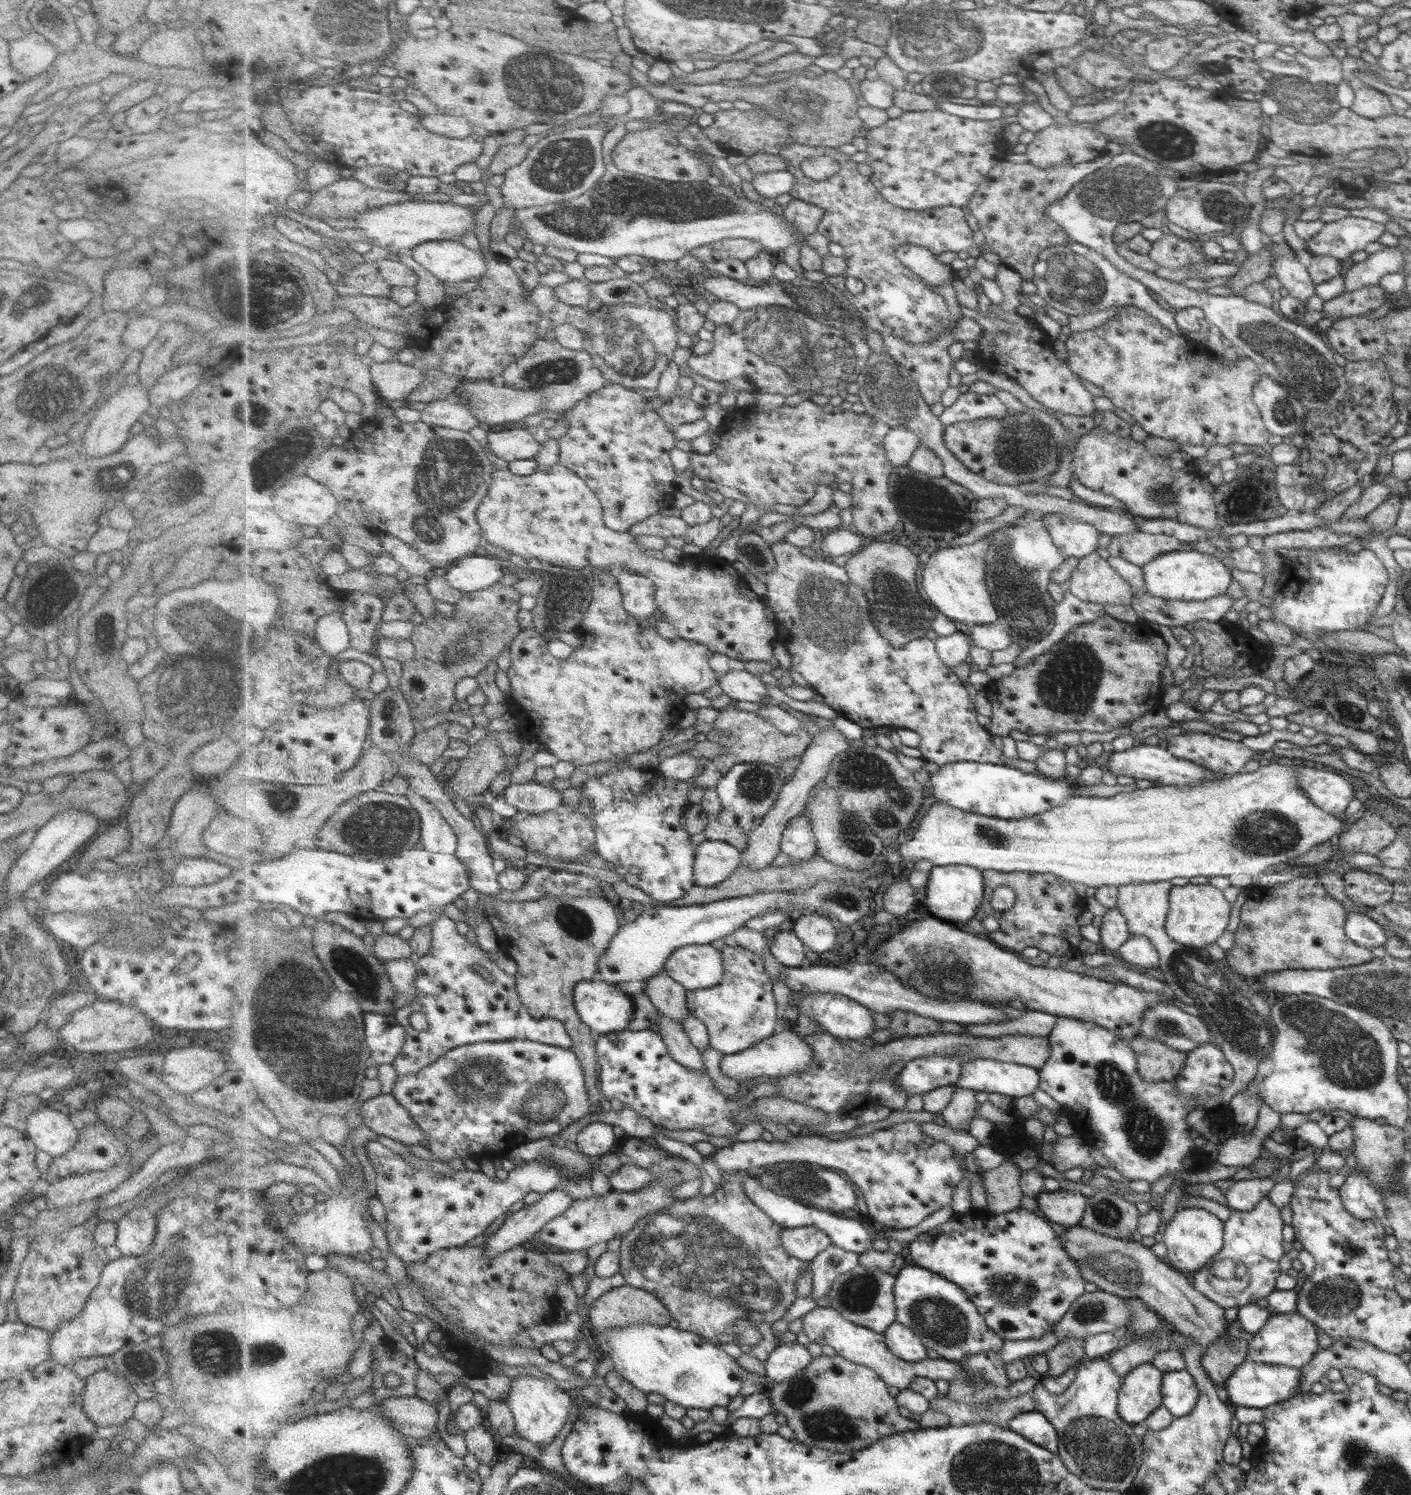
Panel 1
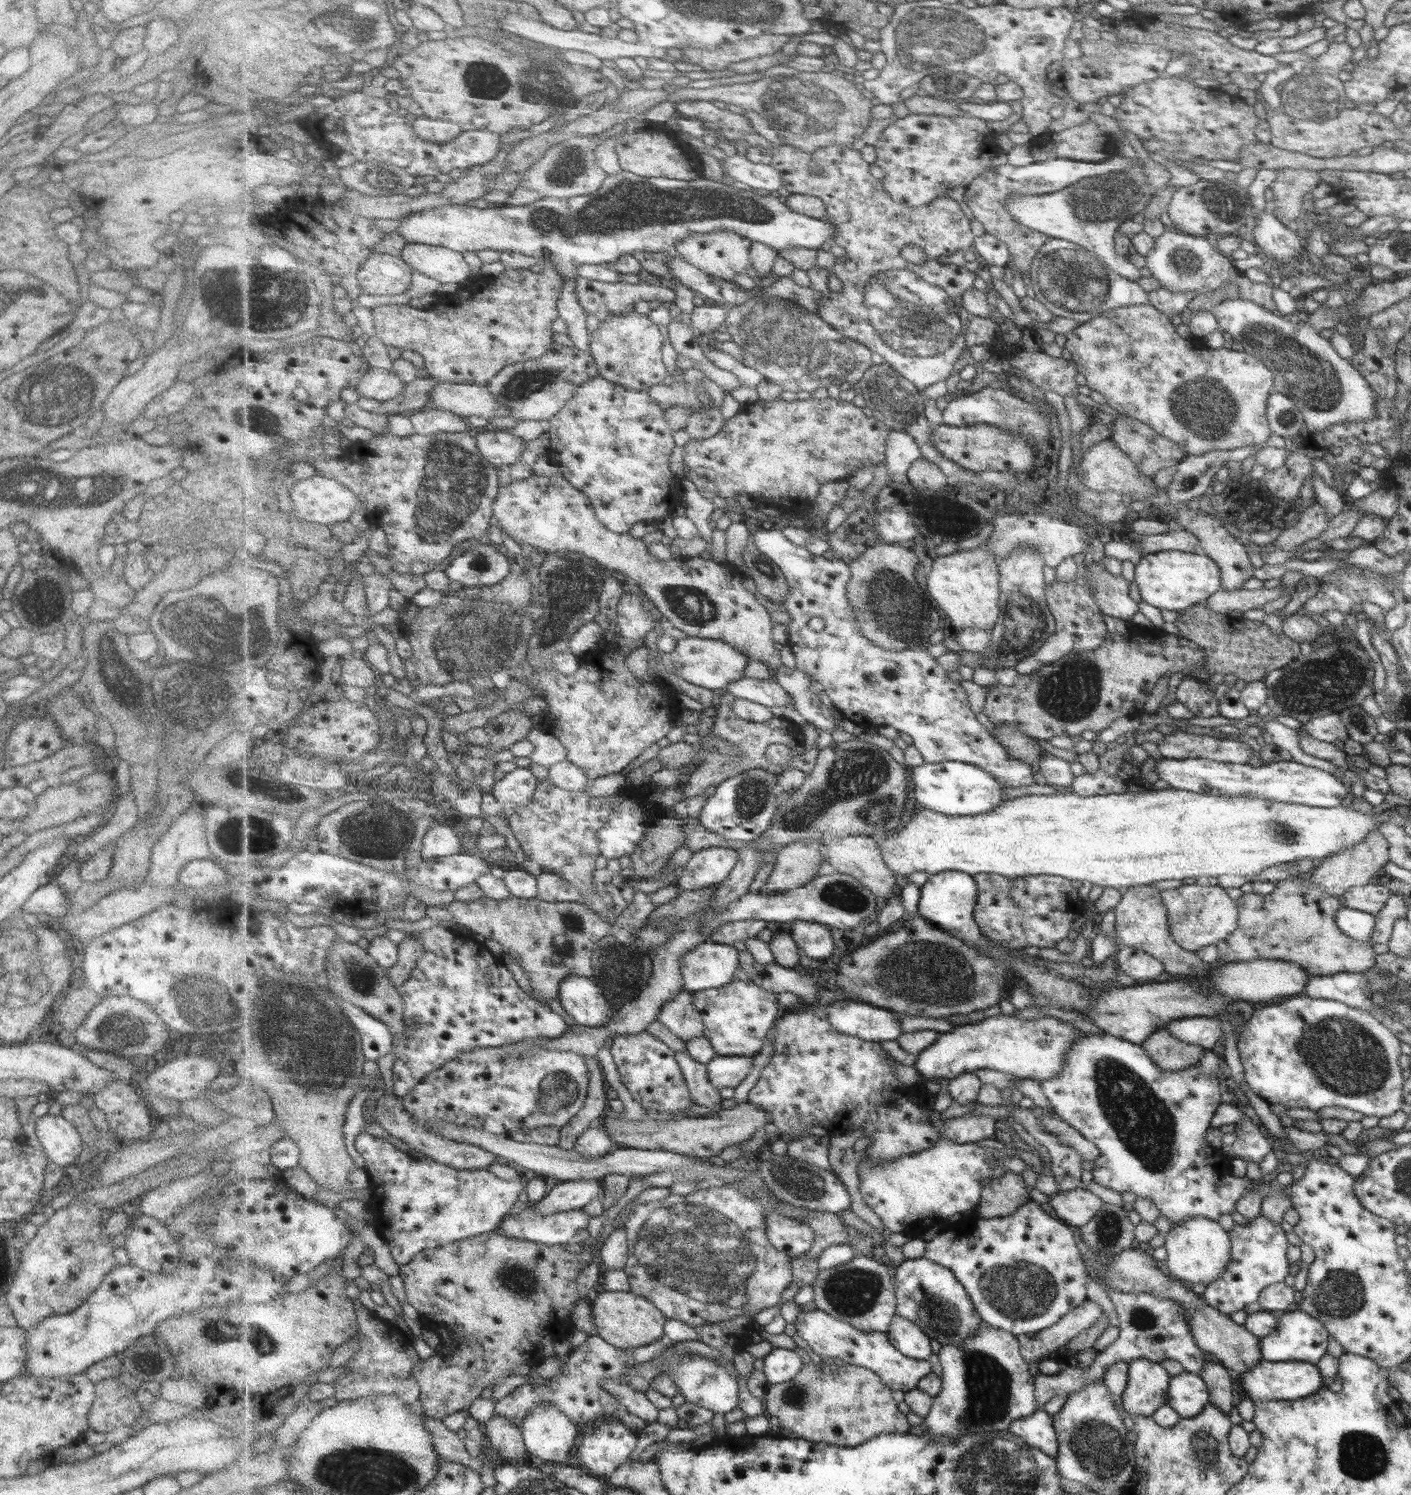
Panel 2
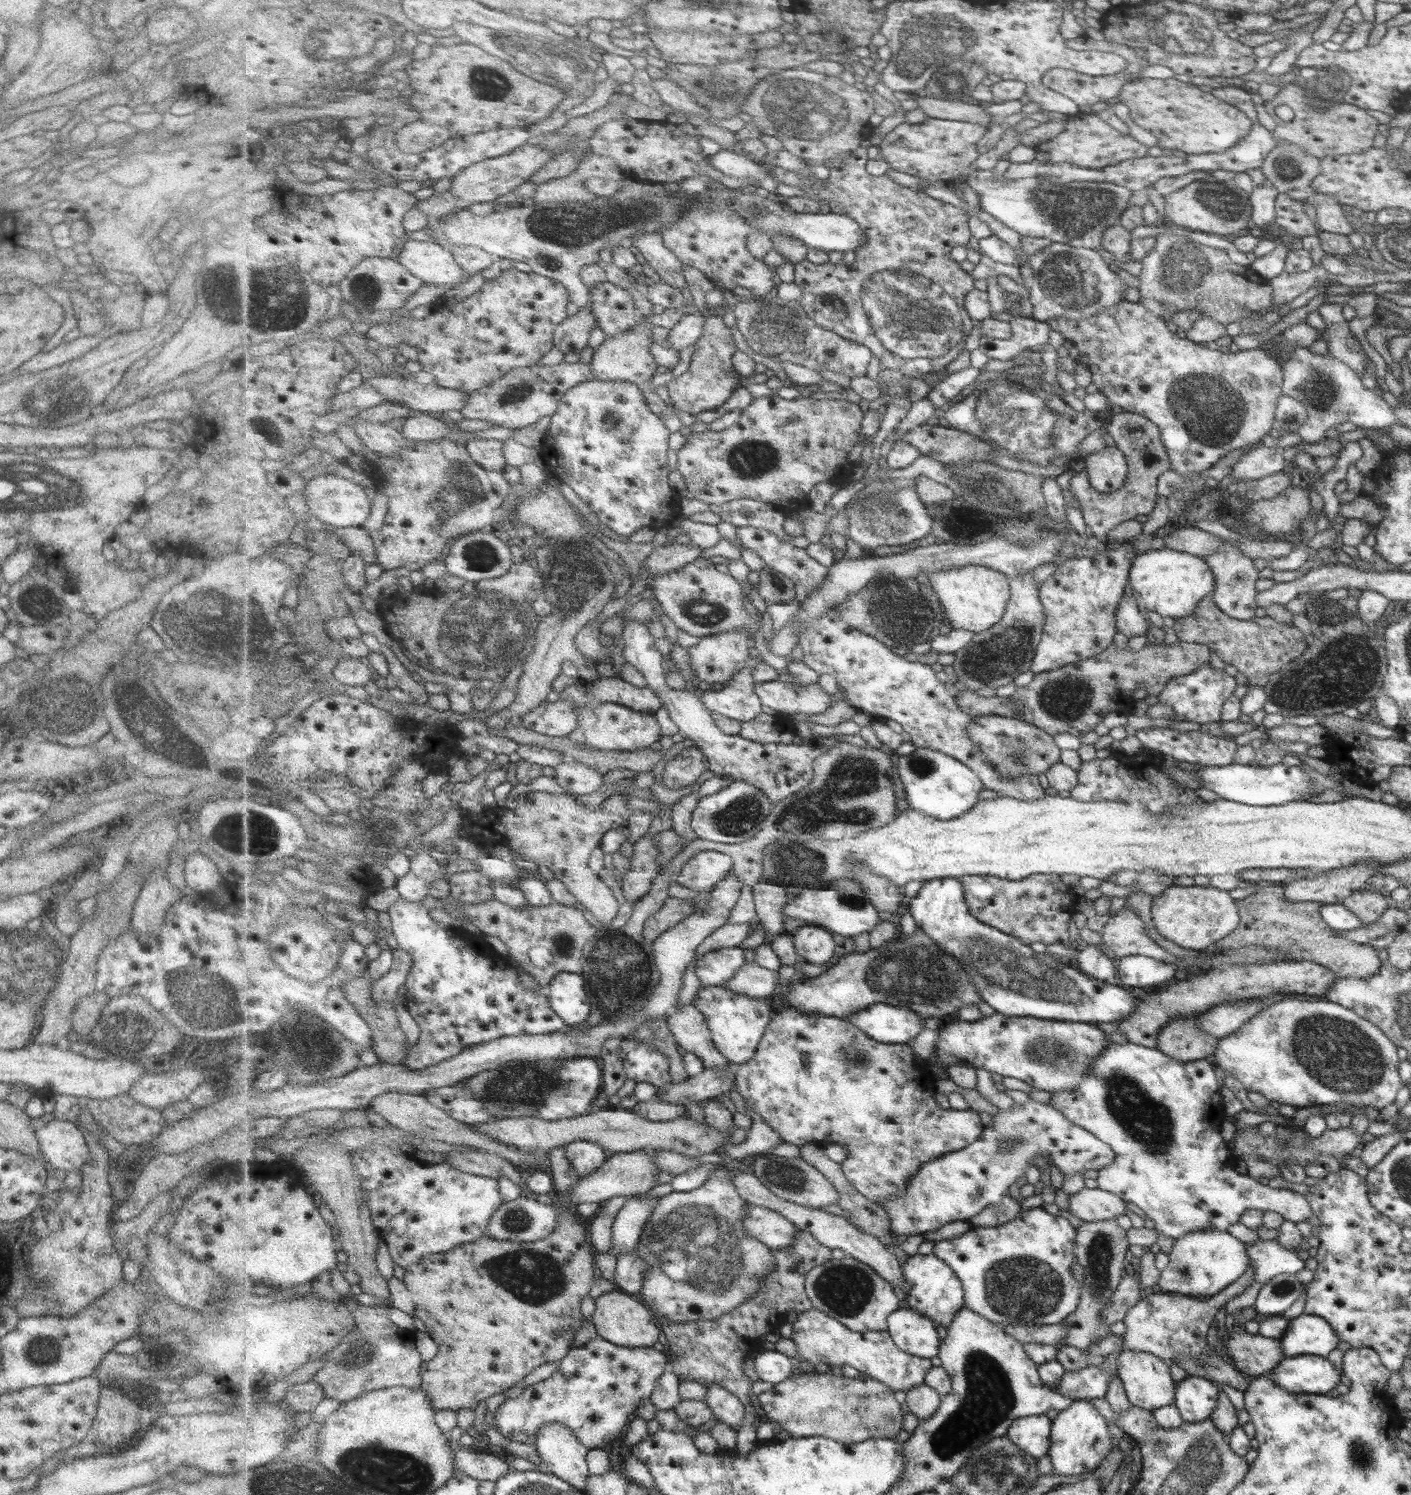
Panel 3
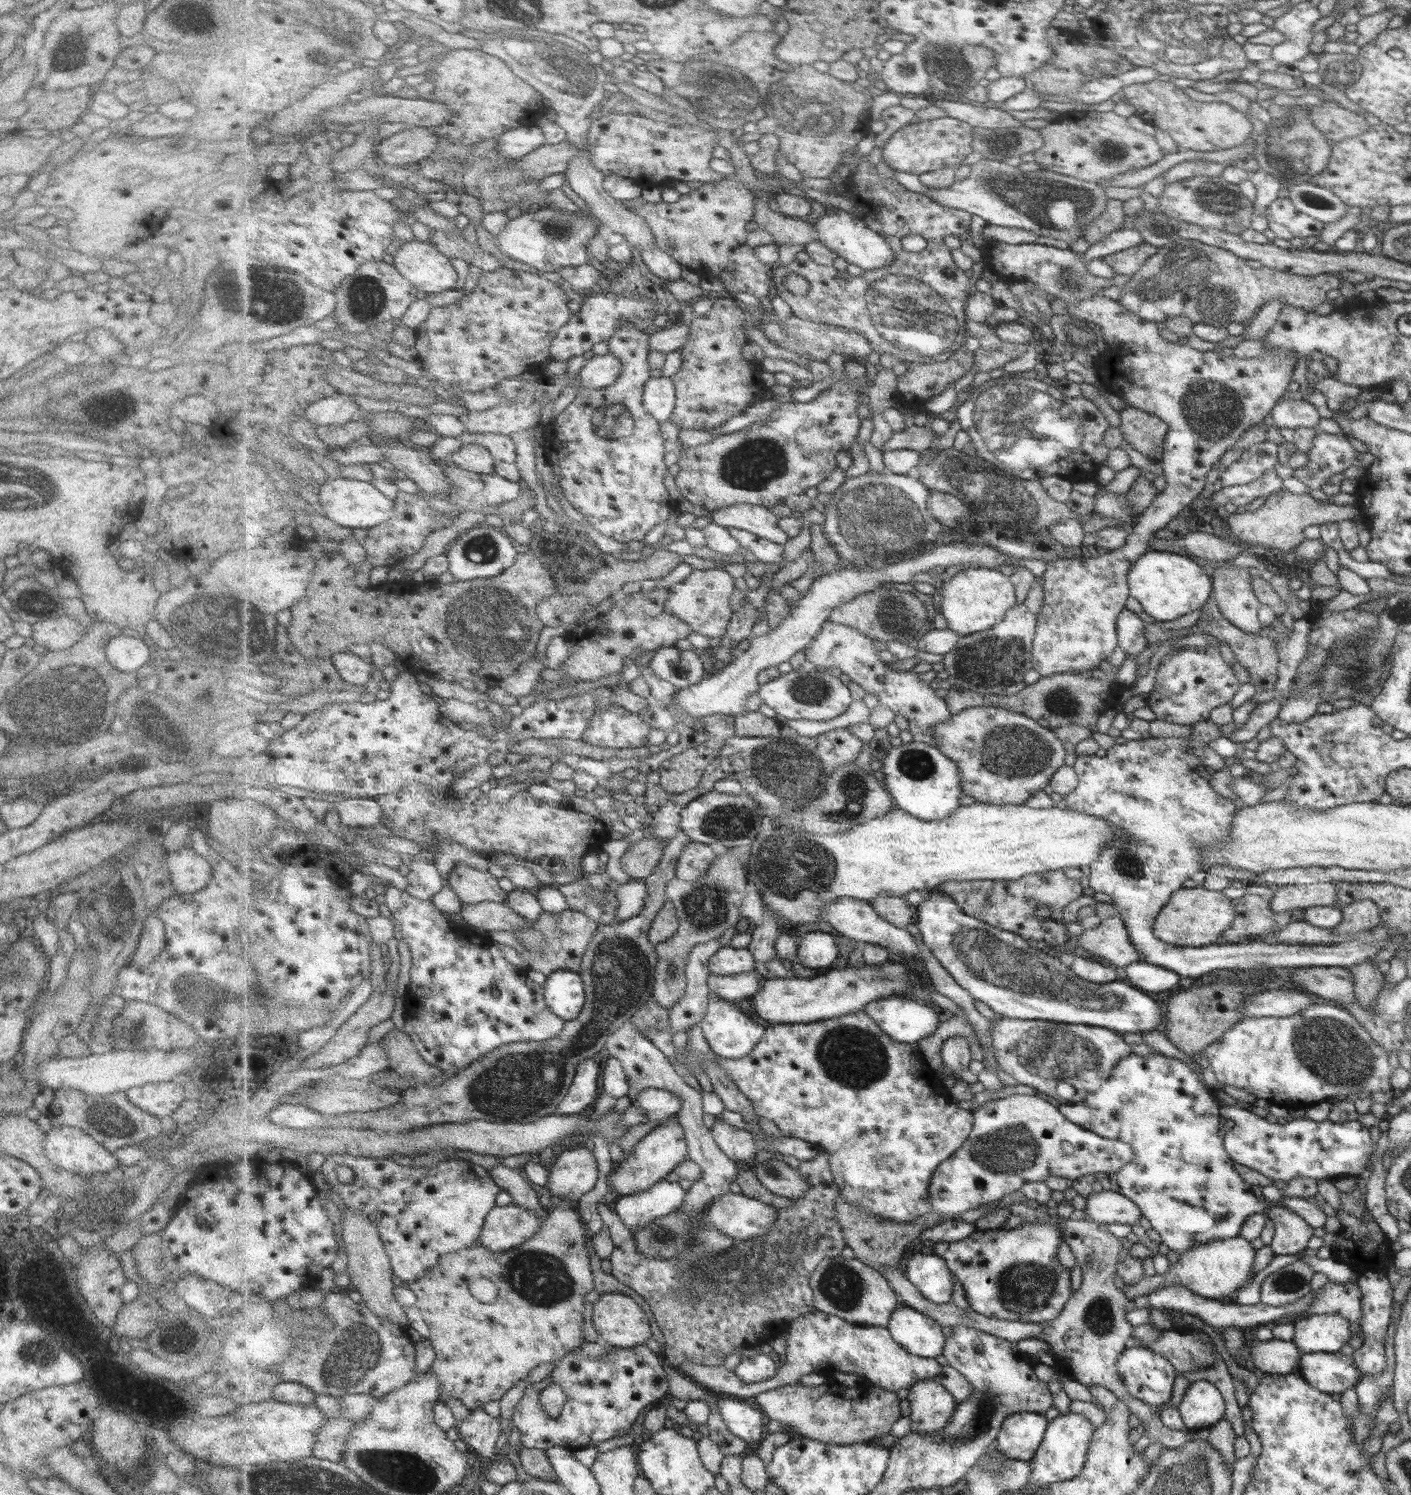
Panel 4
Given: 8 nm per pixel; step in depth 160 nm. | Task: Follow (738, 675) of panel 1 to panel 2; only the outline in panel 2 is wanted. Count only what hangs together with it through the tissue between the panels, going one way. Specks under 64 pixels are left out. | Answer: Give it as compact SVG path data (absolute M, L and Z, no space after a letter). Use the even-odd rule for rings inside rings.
M746 676L733 680L727 692L734 693L737 698L746 698L770 708L785 708L790 702L790 692L776 679L764 680Z

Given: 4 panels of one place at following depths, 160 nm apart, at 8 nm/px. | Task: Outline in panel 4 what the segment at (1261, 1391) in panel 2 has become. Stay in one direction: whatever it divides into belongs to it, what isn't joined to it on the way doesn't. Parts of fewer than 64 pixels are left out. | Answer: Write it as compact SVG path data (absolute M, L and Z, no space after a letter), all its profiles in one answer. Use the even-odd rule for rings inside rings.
M1302 1353L1298 1374L1316 1390L1341 1394L1361 1376L1356 1362L1342 1353Z

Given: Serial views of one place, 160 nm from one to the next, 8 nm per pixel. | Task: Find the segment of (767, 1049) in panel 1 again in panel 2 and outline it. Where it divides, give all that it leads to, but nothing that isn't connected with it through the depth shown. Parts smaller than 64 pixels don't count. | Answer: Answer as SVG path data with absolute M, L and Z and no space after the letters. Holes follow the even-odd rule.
M719 1055L709 1067L711 1081L720 1090L724 1087L738 1088L754 1070L754 1058Z

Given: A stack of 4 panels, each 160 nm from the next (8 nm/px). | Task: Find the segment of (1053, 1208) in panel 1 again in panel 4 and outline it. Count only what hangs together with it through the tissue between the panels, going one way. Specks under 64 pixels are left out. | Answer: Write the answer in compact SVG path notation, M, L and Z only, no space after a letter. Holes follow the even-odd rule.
M1104 1190L1092 1193L1086 1201L1085 1213L1092 1220L1103 1224L1138 1224L1142 1214L1141 1209L1126 1195Z

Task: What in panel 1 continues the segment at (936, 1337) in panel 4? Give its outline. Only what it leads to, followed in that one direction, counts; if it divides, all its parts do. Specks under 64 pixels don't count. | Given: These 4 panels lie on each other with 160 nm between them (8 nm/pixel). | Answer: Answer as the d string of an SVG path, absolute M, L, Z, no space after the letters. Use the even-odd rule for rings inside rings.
M896 1321L886 1332L890 1350L908 1362L922 1362L928 1358L928 1346L915 1330Z

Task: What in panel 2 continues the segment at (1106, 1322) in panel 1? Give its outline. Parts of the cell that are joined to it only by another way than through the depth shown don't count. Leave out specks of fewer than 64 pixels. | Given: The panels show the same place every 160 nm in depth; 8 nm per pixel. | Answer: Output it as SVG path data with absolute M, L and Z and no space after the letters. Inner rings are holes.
M1083 1302L1078 1308L1069 1310L1056 1325L1038 1333L1023 1334L1021 1351L1028 1364L1043 1361L1055 1350L1065 1349L1067 1344L1078 1334L1097 1324L1104 1313L1098 1303Z

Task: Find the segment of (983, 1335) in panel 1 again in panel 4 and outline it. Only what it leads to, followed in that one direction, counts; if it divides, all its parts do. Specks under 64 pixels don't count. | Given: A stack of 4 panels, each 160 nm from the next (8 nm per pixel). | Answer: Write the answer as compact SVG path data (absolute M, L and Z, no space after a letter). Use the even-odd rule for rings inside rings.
M933 1254L914 1255L907 1264L907 1275L924 1296L936 1304L954 1300L954 1273L949 1263Z

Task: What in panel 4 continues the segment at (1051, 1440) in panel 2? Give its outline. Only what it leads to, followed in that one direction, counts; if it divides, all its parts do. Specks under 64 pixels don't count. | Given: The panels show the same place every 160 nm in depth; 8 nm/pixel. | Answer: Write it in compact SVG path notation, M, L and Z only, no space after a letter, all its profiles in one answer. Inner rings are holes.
M1022 1412L1006 1421L996 1442L999 1450L1018 1461L1034 1461L1045 1444L1049 1422L1043 1413Z

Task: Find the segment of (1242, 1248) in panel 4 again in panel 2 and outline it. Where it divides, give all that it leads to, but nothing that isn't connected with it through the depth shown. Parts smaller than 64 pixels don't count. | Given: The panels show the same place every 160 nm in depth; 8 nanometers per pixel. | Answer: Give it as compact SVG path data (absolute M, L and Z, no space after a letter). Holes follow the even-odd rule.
M1193 1216L1182 1224L1172 1226L1165 1235L1164 1246L1167 1248L1166 1264L1170 1276L1183 1282L1210 1284L1214 1279L1221 1277L1230 1266L1229 1252L1232 1250L1232 1243L1229 1231L1216 1219Z

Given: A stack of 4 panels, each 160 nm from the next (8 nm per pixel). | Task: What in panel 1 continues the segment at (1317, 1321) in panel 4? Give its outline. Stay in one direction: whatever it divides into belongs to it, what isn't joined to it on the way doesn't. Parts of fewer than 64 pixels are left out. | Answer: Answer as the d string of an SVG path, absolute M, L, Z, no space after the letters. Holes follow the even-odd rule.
M1300 1313L1271 1314L1262 1328L1249 1341L1248 1359L1264 1364L1276 1366L1289 1366L1298 1368L1309 1364L1313 1356L1320 1350L1318 1346L1318 1330L1316 1323L1310 1322L1305 1315Z

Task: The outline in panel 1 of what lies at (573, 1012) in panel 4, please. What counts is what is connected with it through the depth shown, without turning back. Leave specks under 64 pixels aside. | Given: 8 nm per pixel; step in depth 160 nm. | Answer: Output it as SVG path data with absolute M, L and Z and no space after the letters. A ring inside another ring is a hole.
M601 977L578 983L575 999L584 1023L600 1036L628 1030L636 1016L634 998Z

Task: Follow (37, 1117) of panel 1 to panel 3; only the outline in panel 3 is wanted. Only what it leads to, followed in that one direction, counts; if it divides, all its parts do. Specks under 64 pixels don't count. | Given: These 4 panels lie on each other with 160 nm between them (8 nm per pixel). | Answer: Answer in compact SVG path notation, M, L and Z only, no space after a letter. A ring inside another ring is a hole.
M54 1119L36 1127L36 1137L49 1166L66 1173L81 1169L89 1159L86 1139L76 1122Z

